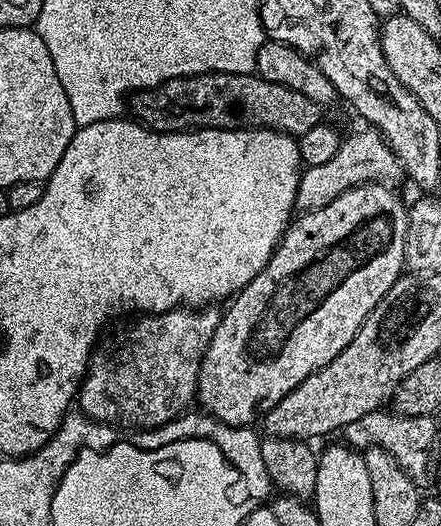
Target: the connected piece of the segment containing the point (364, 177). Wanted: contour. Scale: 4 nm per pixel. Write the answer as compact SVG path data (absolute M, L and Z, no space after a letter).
M372 129L357 131L354 135L346 134L339 145L339 153L326 161L324 165L305 167L301 172L301 180L297 186L297 207L302 212L323 209L323 205L331 205L335 197L347 193L352 187L358 187L364 183L376 183L378 181L393 181L398 174L402 174L403 168L398 163L395 153L387 145L387 141L381 138L381 132Z

